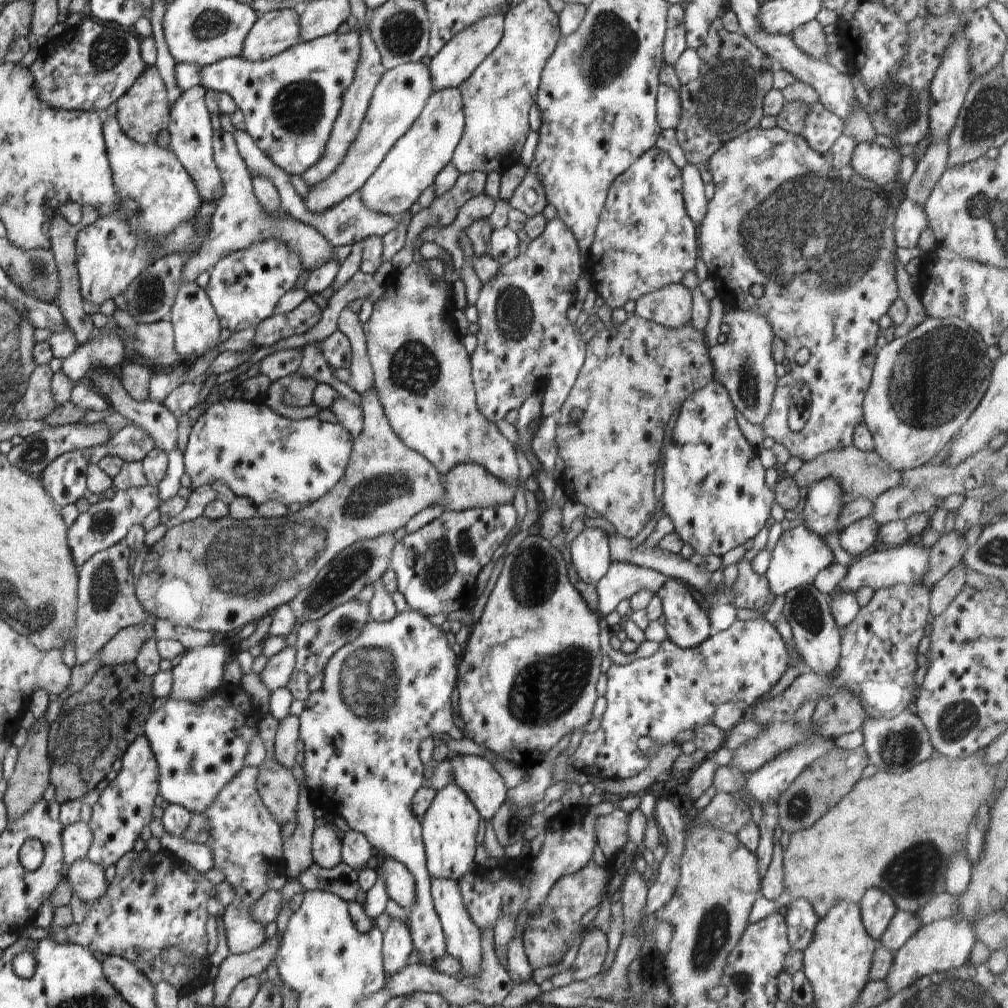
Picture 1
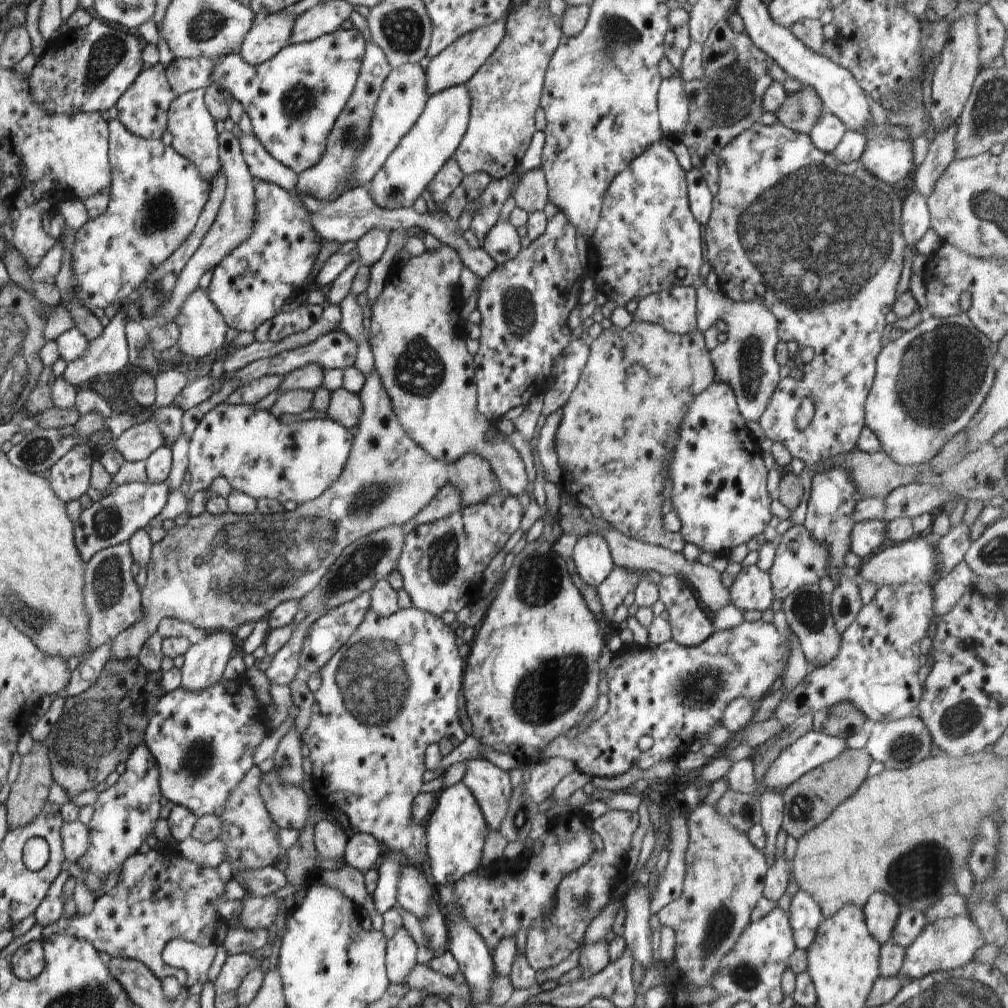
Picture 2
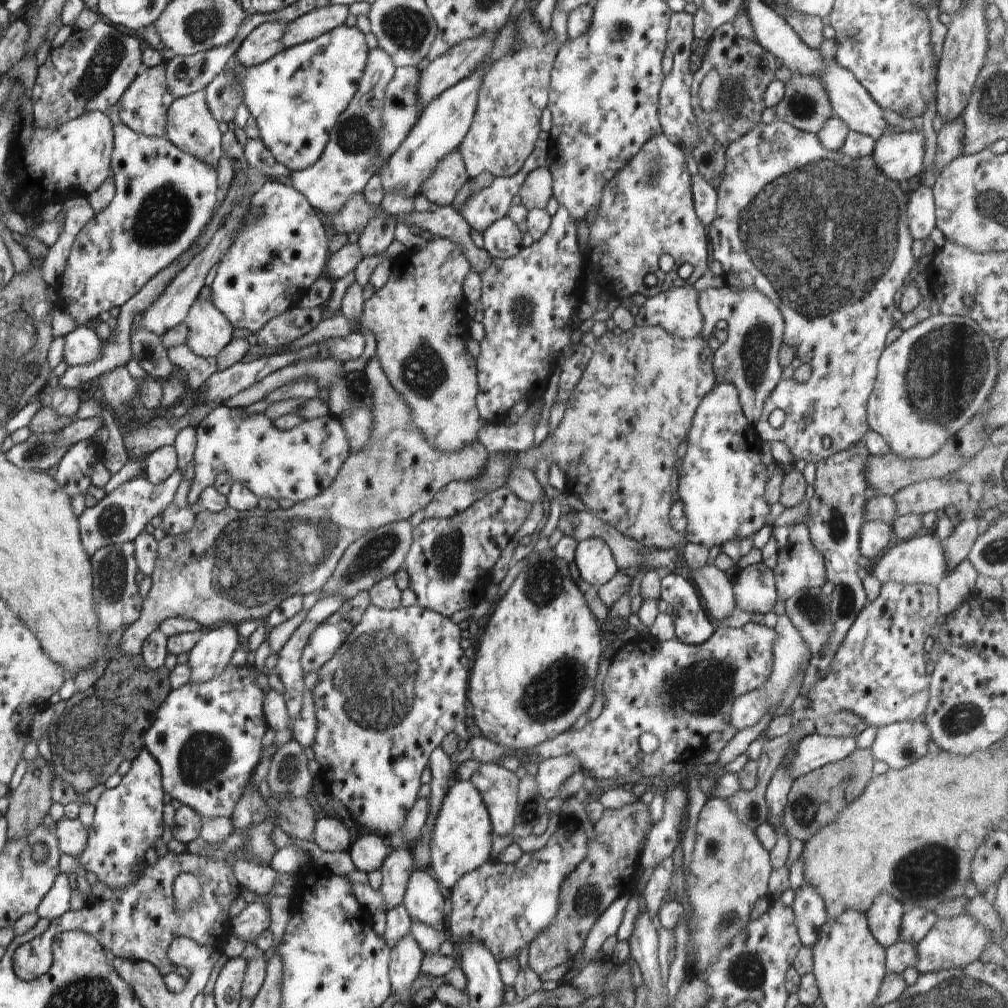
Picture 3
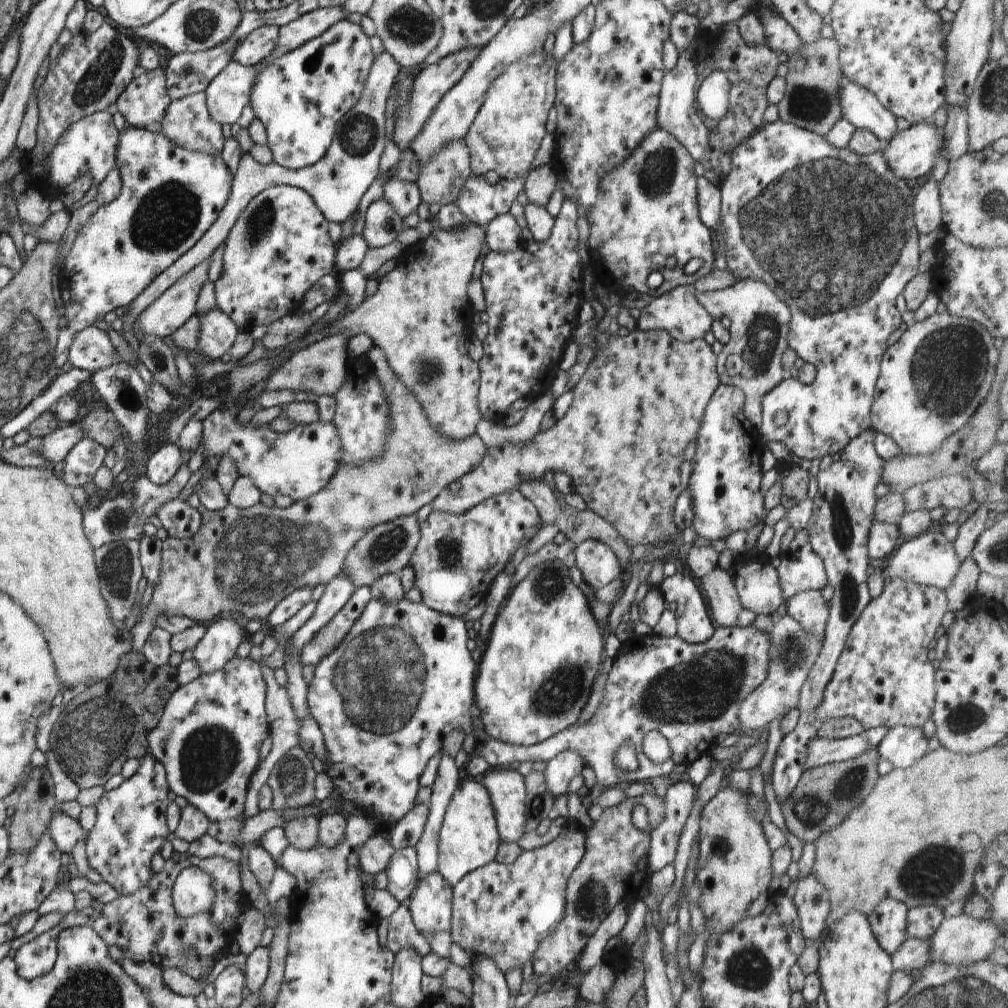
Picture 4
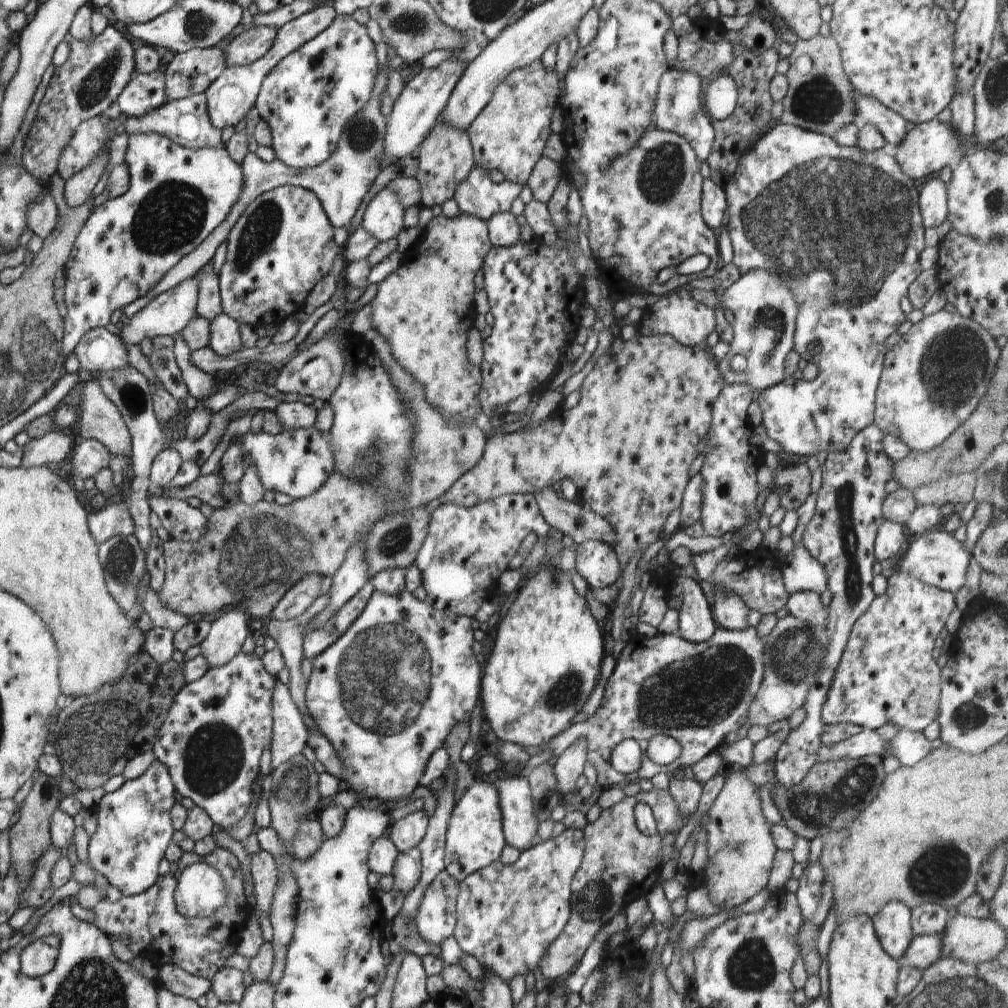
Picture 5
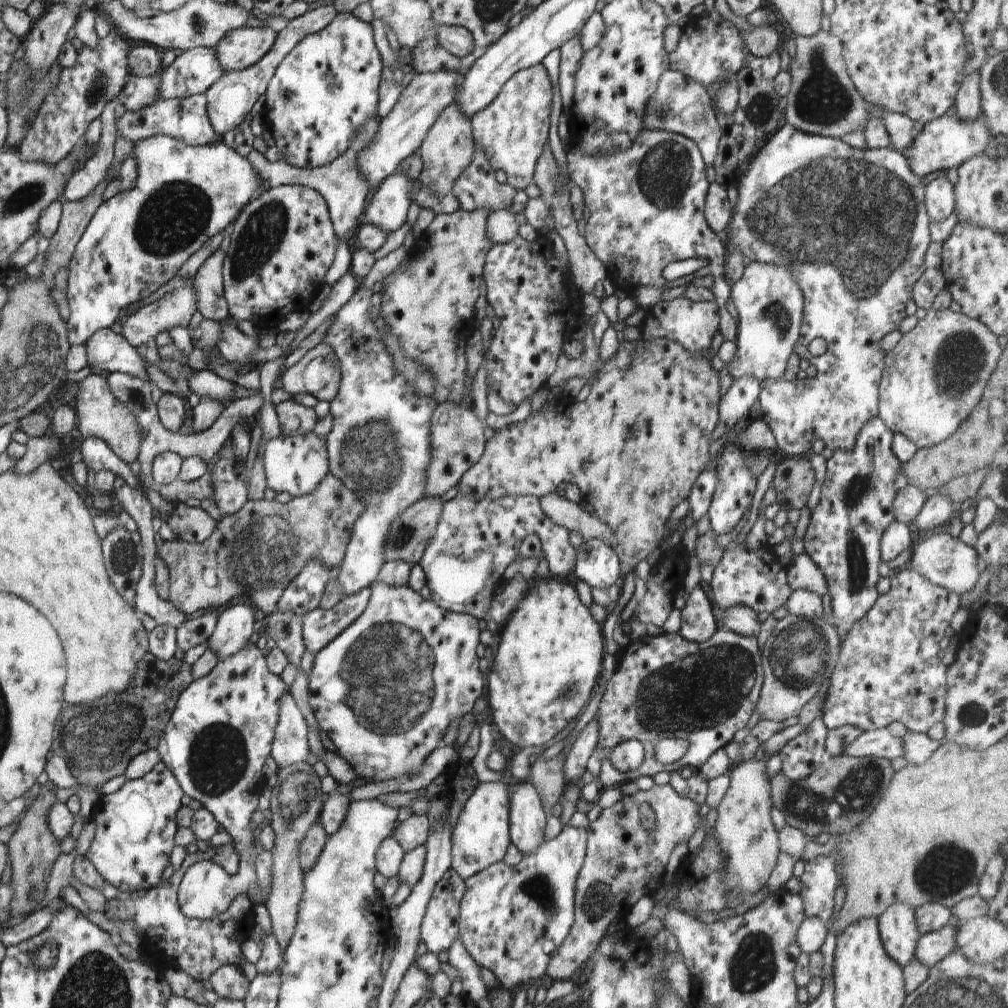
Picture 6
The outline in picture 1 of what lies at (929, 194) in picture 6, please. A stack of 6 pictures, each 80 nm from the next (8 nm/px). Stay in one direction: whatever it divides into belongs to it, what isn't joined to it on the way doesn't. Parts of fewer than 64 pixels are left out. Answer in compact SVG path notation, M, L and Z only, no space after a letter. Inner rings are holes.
M904 199L895 210L893 237L898 248L914 248L922 231L929 226L923 209L910 199Z

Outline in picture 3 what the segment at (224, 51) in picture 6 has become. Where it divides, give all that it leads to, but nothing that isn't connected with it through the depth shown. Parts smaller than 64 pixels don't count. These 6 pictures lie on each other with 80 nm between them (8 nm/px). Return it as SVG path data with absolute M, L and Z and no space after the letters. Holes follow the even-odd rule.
M279 20L264 21L245 36L234 58L246 67L269 61L283 49L282 37L286 27L287 23Z

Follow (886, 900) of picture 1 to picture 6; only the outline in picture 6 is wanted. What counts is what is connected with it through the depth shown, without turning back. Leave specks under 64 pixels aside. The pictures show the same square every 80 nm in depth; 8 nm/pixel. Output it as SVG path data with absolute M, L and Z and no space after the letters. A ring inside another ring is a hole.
M895 901L877 919L886 954L901 967L908 964L915 958L914 951L921 937L913 909Z

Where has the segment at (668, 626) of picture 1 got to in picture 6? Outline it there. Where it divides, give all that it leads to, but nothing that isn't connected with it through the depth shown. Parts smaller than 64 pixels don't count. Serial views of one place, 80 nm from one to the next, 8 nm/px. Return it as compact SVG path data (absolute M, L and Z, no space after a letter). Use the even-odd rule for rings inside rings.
M701 584L697 585L681 610L682 626L679 633L695 643L706 642L718 629L712 615L712 606Z

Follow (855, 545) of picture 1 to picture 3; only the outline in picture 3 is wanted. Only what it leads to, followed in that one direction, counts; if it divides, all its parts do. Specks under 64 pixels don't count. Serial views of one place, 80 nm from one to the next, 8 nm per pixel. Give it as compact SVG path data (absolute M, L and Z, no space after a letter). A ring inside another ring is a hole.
M866 521L859 534L859 551L864 558L882 556L895 542L891 525L884 521Z

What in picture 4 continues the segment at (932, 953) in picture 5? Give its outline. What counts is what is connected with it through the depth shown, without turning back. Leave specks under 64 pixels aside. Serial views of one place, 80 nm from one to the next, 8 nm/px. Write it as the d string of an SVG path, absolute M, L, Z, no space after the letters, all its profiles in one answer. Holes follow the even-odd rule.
M904 939L890 956L894 971L921 970L929 962L929 940Z

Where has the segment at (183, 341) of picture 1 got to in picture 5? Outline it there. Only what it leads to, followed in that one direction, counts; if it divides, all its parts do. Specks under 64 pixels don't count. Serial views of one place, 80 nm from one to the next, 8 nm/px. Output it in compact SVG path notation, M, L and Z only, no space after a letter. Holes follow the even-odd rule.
M222 311L210 321L208 347L221 357L242 350L248 343L239 331L239 325L239 322Z

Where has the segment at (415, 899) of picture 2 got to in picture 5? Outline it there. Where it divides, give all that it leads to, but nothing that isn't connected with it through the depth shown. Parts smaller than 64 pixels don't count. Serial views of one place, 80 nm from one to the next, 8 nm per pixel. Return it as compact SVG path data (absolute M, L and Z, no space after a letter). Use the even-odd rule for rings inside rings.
M444 869L431 880L430 886L424 891L413 921L427 943L439 946L442 940L453 935L457 921L455 904L459 884Z

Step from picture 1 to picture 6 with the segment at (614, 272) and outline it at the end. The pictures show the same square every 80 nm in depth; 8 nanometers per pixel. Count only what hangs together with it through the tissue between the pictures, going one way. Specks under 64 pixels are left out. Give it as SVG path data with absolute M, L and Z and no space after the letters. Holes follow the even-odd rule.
M643 128L641 133L633 140L632 146L625 151L617 151L606 157L590 157L589 155L583 155L580 151L573 148L567 152L566 172L572 180L572 184L580 187L583 192L585 207L590 210L590 218L586 223L584 238L587 245L592 249L592 252L604 262L608 268L616 268L618 272L628 272L630 274L630 284L641 287L656 287L661 291L666 288L672 288L676 286L684 286L684 284L690 284L694 278L711 278L710 288L713 291L713 295L716 296L715 303L720 306L720 314L726 314L726 302L729 301L731 284L725 280L725 262L727 261L728 250L724 244L724 238L717 235L707 223L705 219L705 200L708 192L709 183L706 180L705 175L706 164L700 154L698 146L694 144L689 138L685 136L671 133L668 131L652 130ZM686 258L708 258L708 265L700 268L691 275L685 275L676 279L675 281L666 281L662 276L662 270L666 268L669 262L676 262L677 260L686 260Z

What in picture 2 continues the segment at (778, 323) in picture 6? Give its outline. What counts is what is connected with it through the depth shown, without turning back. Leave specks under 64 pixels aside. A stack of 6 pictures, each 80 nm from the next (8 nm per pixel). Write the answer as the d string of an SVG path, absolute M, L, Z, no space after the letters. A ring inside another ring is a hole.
M702 283L696 287L696 328L704 333L718 319L728 325L727 340L710 351L715 380L730 385L737 407L744 420L759 421L770 397L779 383L779 364L774 359L776 344L780 340L778 319L761 302L732 301L720 291L708 290Z

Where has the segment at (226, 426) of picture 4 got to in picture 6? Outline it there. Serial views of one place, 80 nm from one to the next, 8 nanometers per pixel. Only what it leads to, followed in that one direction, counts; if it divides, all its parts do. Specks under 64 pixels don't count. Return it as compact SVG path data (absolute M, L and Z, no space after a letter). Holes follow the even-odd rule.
M310 431L301 435L279 434L276 438L262 440L259 456L262 459L267 488L277 493L288 492L290 496L301 497L310 494L329 473L327 439Z

